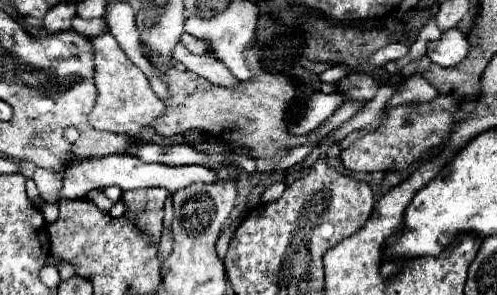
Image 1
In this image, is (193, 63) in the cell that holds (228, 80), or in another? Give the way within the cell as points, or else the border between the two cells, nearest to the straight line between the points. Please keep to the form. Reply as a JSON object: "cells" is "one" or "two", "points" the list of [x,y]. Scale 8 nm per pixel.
{"cells":"one","points":[[211,69]]}

